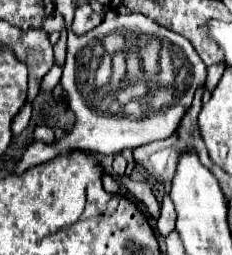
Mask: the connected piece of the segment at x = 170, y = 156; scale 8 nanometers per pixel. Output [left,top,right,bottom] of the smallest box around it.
[133,87,211,183]

